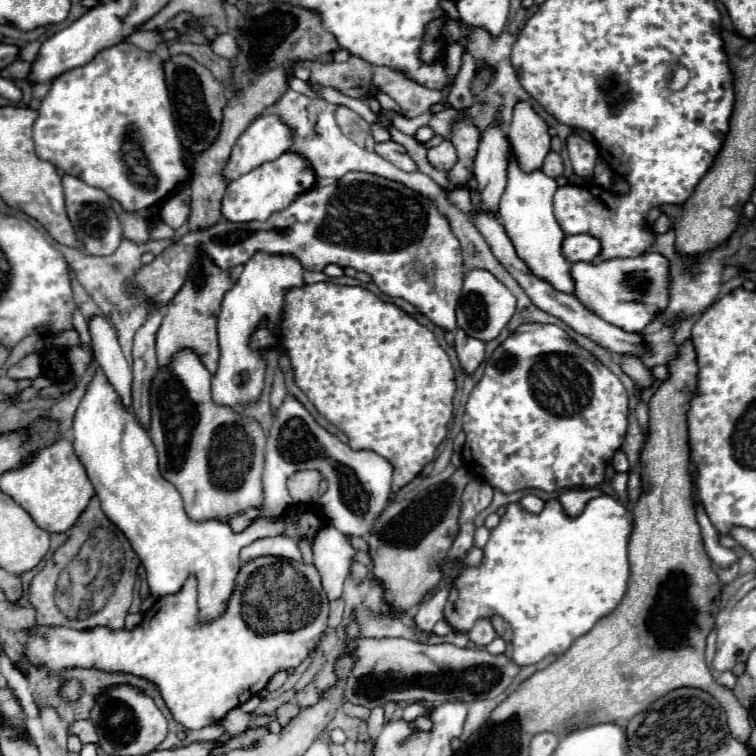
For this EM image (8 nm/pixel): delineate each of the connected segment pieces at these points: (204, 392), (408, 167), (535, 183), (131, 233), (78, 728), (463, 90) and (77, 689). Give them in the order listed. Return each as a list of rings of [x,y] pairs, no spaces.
[[[190,349],[176,353],[174,361],[168,367],[156,371],[150,395],[152,395],[150,437],[158,451],[158,467],[162,477],[168,483],[172,483],[182,495],[188,517],[192,517],[192,521],[216,519],[228,523],[232,517],[246,513],[250,507],[262,509],[264,505],[262,469],[264,469],[266,435],[260,423],[254,421],[252,417],[246,417],[244,413],[236,413],[232,407],[224,407],[212,401],[210,373],[202,365],[200,357]]]
[[[394,141],[378,143],[378,145],[376,145],[376,153],[378,153],[380,157],[388,159],[390,163],[394,163],[394,165],[396,165],[398,169],[402,169],[402,171],[416,171],[414,159],[408,155],[408,151],[406,151],[402,145],[398,145],[398,143],[394,143]]]
[[[510,147],[508,157],[508,183],[506,191],[500,199],[500,223],[506,229],[518,257],[532,269],[534,275],[548,281],[554,289],[564,293],[574,293],[574,281],[570,277],[570,261],[562,255],[560,247],[564,241],[564,233],[554,217],[552,197],[556,191],[556,181],[542,171],[524,173],[514,157]]]
[[[112,201],[112,207],[116,209],[116,215],[120,217],[122,229],[124,229],[124,237],[134,241],[134,243],[146,243],[148,241],[148,225],[144,221],[142,215],[136,215],[136,211],[128,213],[122,209],[120,203]]]
[[[76,721],[72,727],[70,727],[70,733],[78,735],[82,743],[98,743],[98,733],[96,733],[96,727],[92,725],[92,721]]]
[[[464,51],[462,55],[462,67],[456,75],[456,81],[450,89],[450,95],[448,95],[448,103],[450,107],[458,109],[458,111],[468,111],[472,105],[474,105],[474,95],[470,91],[470,83],[476,75],[476,59]]]
[[[62,681],[60,689],[58,689],[58,693],[60,693],[60,697],[64,701],[78,701],[80,695],[82,695],[82,691],[84,689],[82,689],[80,681]]]

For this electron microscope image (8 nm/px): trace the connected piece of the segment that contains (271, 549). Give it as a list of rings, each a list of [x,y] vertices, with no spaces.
[[[266,537],[266,539],[258,539],[252,545],[246,545],[240,551],[240,561],[246,563],[254,557],[262,557],[262,555],[278,555],[278,557],[286,557],[286,559],[296,559],[300,561],[300,549],[296,545],[296,541],[292,541],[292,537]]]

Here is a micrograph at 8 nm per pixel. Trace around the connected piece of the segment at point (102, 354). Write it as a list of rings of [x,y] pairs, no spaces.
[[[92,315],[88,323],[88,331],[92,337],[92,353],[96,363],[104,369],[106,377],[122,397],[122,403],[130,407],[132,405],[132,393],[130,393],[132,371],[118,345],[118,335],[114,327],[108,323],[106,317]]]

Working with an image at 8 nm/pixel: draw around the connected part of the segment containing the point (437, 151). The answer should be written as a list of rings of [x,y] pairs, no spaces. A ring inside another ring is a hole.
[[[442,141],[440,145],[430,147],[430,163],[440,171],[450,171],[452,165],[456,163],[456,159],[458,159],[458,155],[450,141]]]

